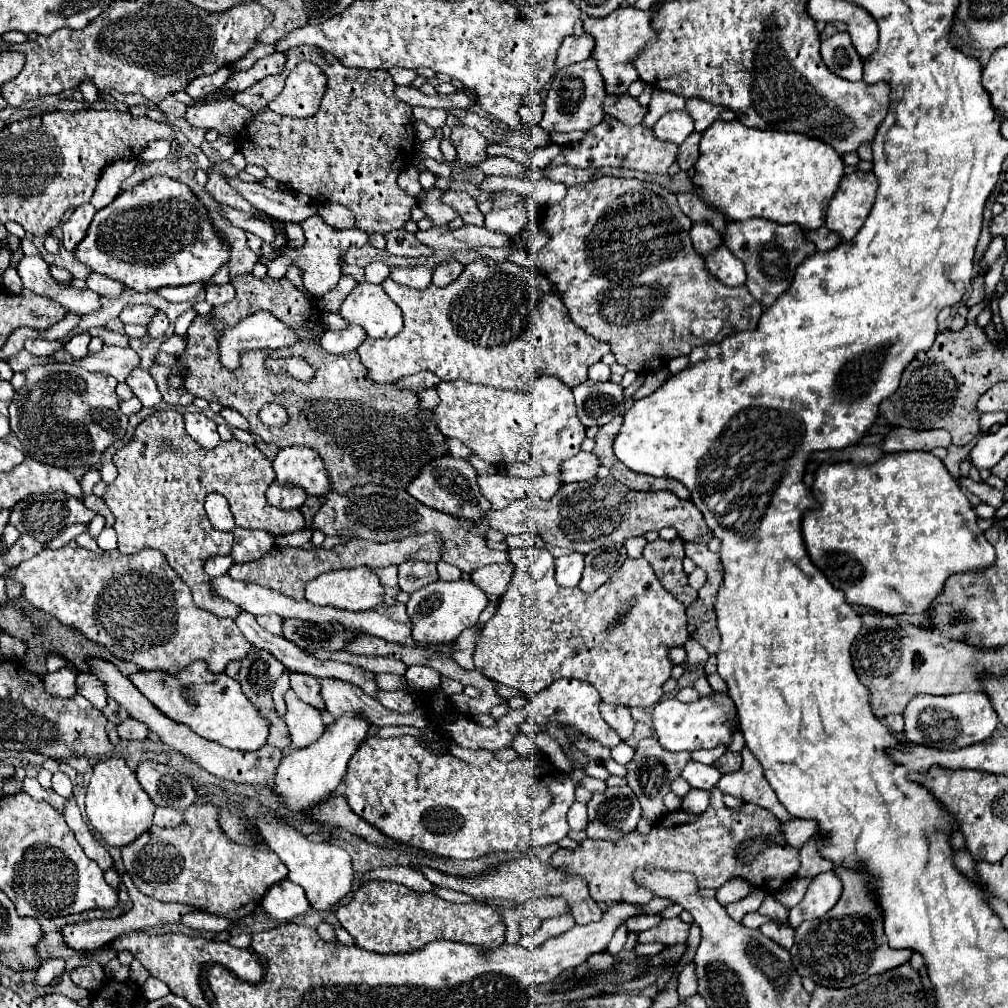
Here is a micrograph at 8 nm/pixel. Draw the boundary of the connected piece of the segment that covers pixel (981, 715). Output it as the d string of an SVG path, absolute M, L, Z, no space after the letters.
M968 693L968 695L916 695L904 709L904 737L908 743L926 745L934 749L962 749L968 745L982 743L988 739L996 725L998 715L992 709L992 703L986 693Z

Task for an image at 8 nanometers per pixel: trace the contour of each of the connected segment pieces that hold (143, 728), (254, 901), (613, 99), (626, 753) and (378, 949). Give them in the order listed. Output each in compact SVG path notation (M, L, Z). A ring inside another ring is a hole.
M128 717L124 723L118 725L118 735L122 739L140 739L142 741L142 739L150 737L150 729L148 729L148 725L144 725L144 723Z
M194 803L188 811L184 811L184 823L178 827L162 829L152 825L136 841L122 847L122 861L134 885L144 895L168 903L200 905L202 911L218 917L226 917L234 923L254 913L254 909L260 905L270 885L280 883L288 877L286 865L264 843L252 851L252 849L244 849L242 845L236 845L234 841L228 841L228 837L222 833L218 825L218 807L212 803Z
M628 93L626 95L606 95L604 99L604 113L618 119L620 123L632 127L632 125L638 125L642 123L644 115L646 115L646 107L638 105L638 99L630 97Z
M620 741L620 743L618 743L610 753L612 753L612 759L614 759L614 761L618 761L620 765L626 765L628 759L632 759L634 749L632 749L630 745L626 745L624 741Z
M368 881L368 883L364 883L348 903L344 903L336 909L336 919L354 937L356 947L372 951L372 953L382 953L382 955L412 953L412 951L418 951L418 949L422 949L424 945L428 945L430 941L436 941L436 939L468 943L468 945L492 951L492 949L496 949L504 943L504 933L506 933L506 923L502 921L500 913L494 911L492 907L486 907L478 901L462 903L462 905L448 903L448 901L442 901L440 897L436 897L432 893L414 891L414 889L408 889L400 883L390 883L390 881Z

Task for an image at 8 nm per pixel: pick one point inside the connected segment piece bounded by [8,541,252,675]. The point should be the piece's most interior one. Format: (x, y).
(135, 603)

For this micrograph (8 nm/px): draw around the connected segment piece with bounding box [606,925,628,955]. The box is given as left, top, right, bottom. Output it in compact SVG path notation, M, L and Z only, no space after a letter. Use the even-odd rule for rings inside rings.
M622 925L622 927L614 933L614 937L612 937L612 941L608 943L606 951L608 951L610 955L616 955L616 953L624 947L624 943L626 943L626 935L628 935L628 931L626 931L626 927Z

